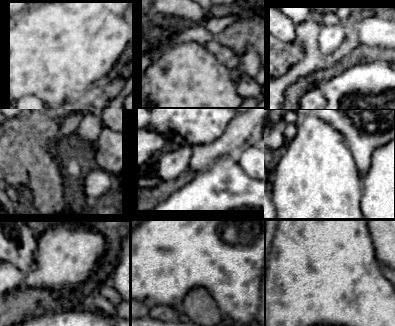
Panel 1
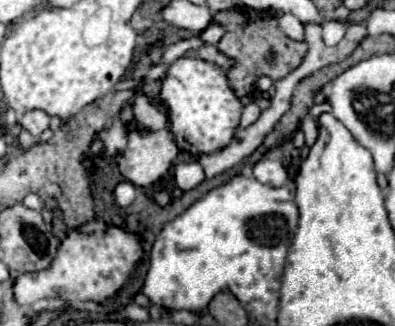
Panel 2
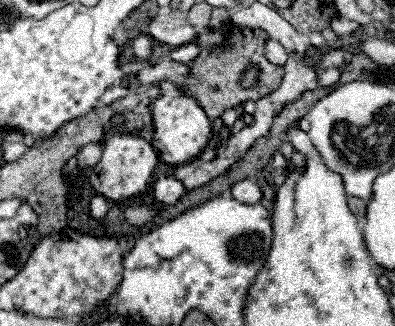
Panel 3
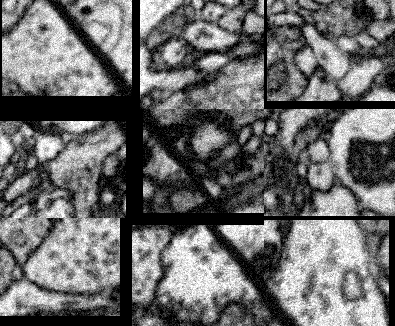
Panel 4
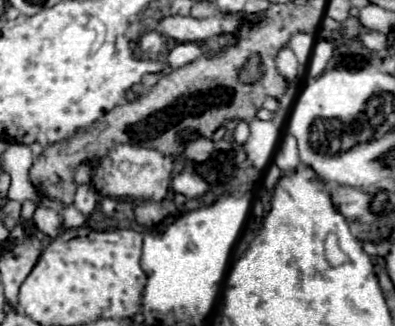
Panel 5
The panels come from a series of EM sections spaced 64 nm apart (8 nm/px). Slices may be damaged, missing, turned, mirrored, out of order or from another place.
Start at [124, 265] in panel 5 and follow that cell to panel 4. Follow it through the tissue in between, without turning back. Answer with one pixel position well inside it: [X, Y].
[92, 248]

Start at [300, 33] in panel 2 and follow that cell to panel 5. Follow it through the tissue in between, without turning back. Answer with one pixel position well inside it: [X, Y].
[288, 65]

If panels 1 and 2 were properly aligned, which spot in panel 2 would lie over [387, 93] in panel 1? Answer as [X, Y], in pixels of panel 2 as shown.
[394, 80]

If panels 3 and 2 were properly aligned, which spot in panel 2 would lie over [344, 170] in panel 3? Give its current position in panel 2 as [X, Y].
[370, 149]

